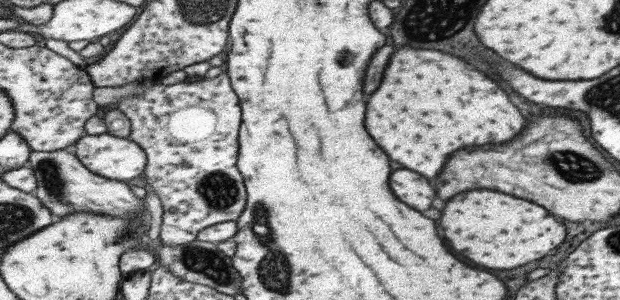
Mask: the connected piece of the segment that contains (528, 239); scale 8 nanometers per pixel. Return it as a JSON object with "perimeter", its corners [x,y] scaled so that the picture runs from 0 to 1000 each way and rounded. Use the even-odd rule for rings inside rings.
{"perimeter":[[[763,633],[727,667],[715,700],[718,793],[734,833],[782,893],[824,900],[863,873],[895,833],[908,793],[911,760],[879,693],[840,660],[827,660],[789,633]]]}

